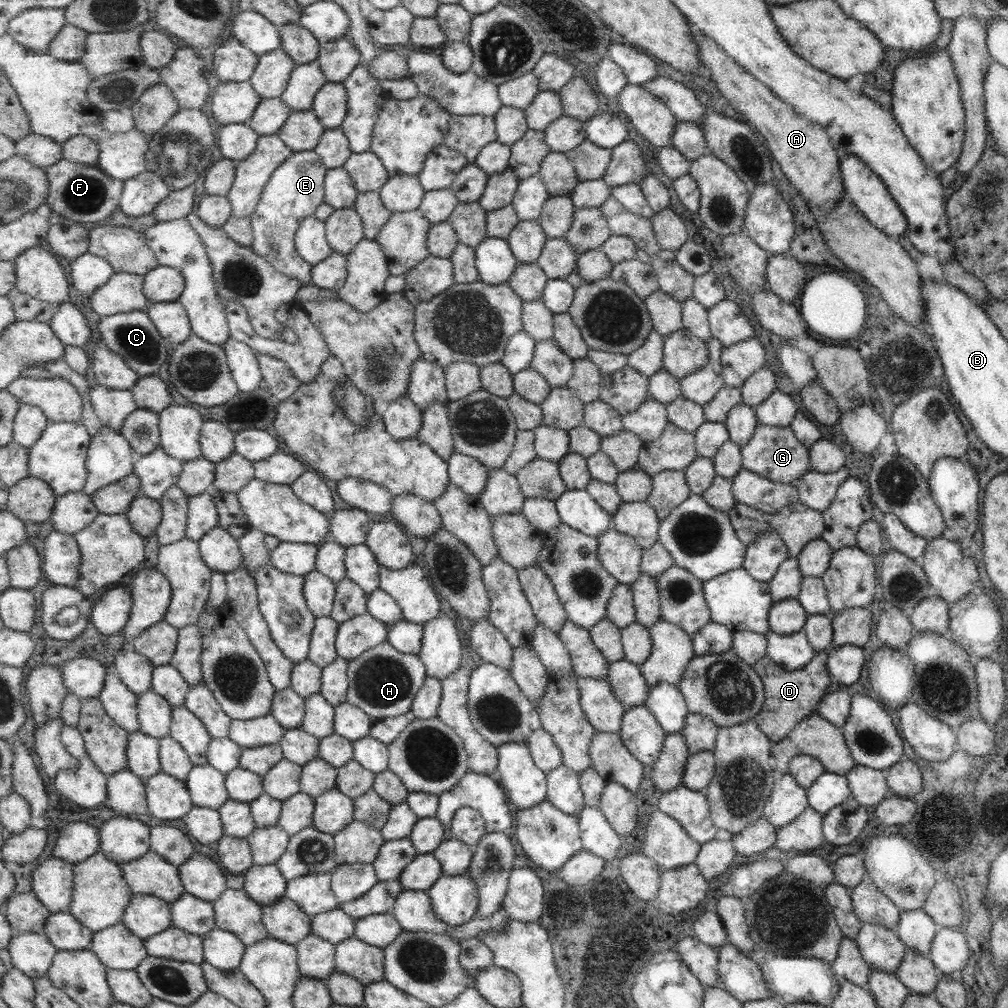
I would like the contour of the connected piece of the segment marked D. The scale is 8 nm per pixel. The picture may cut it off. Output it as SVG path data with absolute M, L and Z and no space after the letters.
M818 651L801 669L784 671L766 656L753 664L755 674L761 679L764 702L752 721L770 741L781 740L801 719L815 714L816 705L829 685L829 673L825 670L825 651Z

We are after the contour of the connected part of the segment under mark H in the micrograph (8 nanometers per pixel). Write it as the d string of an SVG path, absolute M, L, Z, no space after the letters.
M385 641L364 652L359 658L349 661L348 675L348 702L365 710L375 720L380 720L412 711L417 693L428 679L428 669L419 655L399 652Z

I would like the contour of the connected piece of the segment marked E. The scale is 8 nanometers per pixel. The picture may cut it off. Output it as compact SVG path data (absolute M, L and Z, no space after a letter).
M314 150L293 152L293 154L275 172L273 172L255 215L252 216L253 236L255 244L253 250L265 257L279 272L299 279L303 284L312 282L314 265L305 260L297 252L296 232L301 223L325 203L326 176L328 168L325 166L320 153Z

